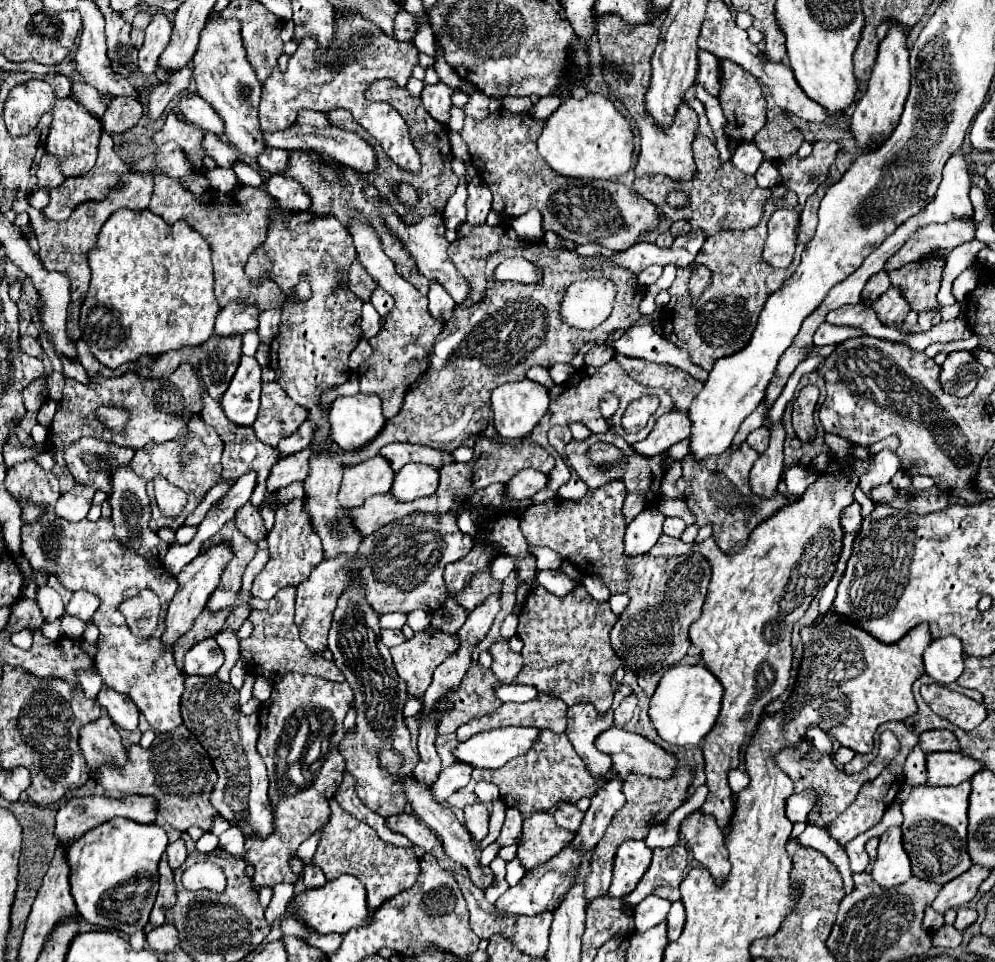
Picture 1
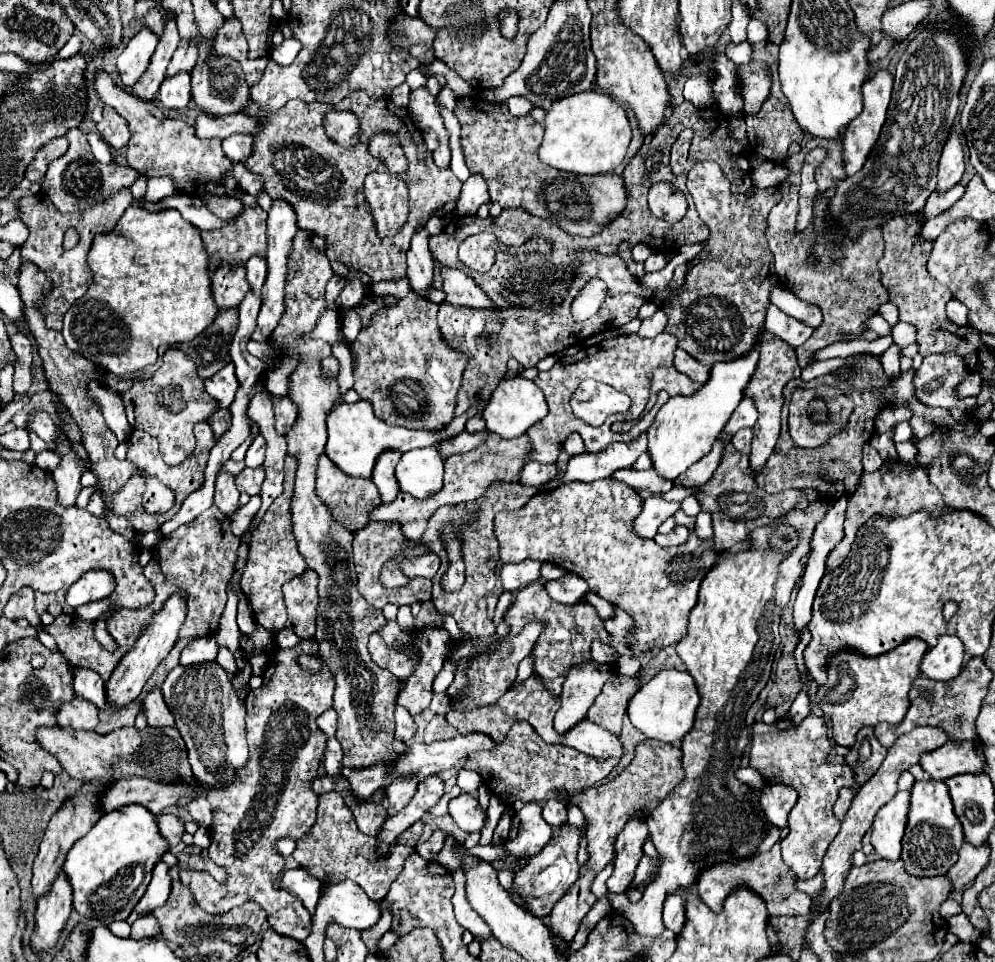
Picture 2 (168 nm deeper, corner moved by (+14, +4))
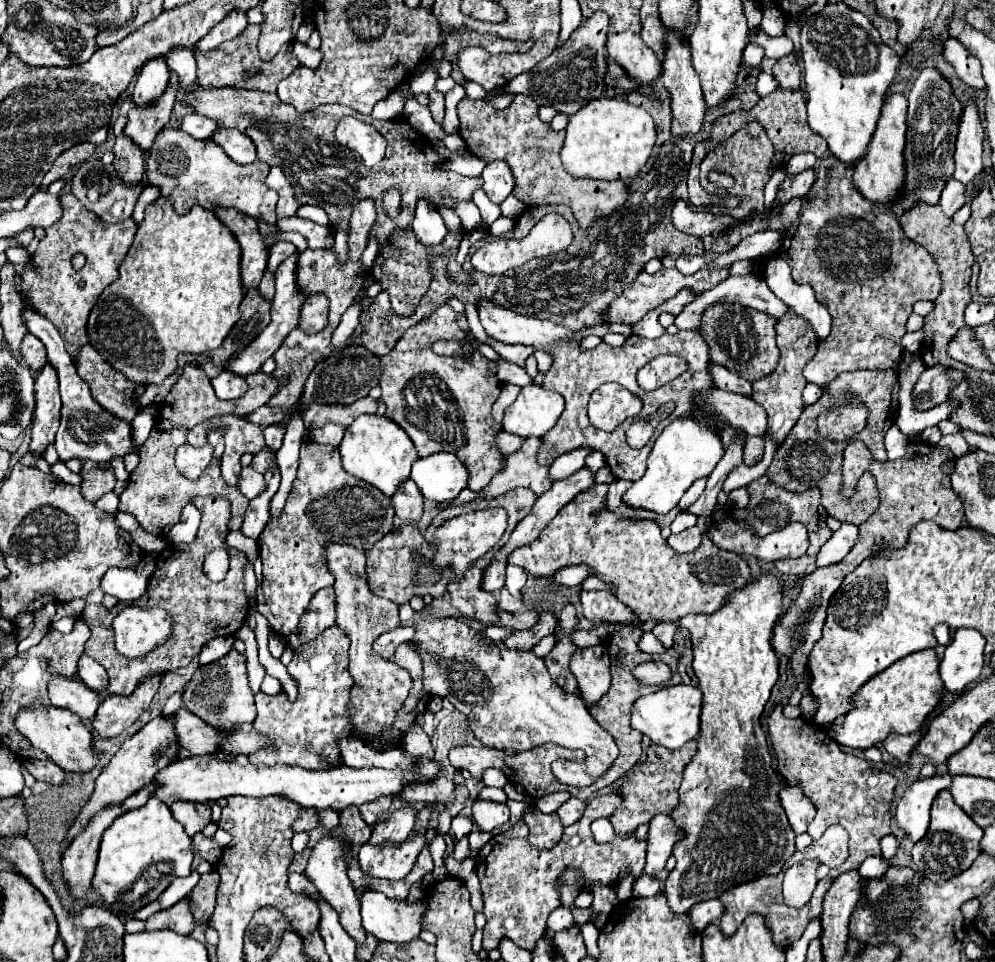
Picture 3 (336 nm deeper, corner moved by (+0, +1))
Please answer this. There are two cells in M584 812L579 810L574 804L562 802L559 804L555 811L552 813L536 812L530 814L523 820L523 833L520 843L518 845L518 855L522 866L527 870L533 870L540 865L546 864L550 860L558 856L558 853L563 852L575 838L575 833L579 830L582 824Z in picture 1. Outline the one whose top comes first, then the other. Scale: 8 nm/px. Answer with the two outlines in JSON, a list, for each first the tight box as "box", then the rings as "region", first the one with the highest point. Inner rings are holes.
[{"box":[553,802,585,833],"region":[[[562,802],[557,808],[555,808],[553,815],[559,828],[565,828],[565,830],[577,833],[577,830],[579,830],[580,825],[582,824],[582,819],[585,813],[579,810],[574,804]]]},{"box":[517,812,574,871],"region":[[[536,812],[523,820],[517,857],[526,871],[533,870],[558,856],[574,838],[574,832],[559,828],[552,813]]]}]

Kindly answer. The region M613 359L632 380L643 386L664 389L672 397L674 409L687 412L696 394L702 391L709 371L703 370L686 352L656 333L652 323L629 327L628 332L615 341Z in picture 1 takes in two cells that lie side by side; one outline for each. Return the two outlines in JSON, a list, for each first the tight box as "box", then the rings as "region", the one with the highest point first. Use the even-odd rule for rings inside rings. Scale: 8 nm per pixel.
[{"box":[613,323,709,383],"region":[[[652,323],[629,327],[628,332],[621,335],[613,347],[615,352],[623,356],[674,365],[703,383],[709,374],[709,371],[694,364],[686,352],[680,351],[673,342],[656,333]]]},{"box":[613,352,704,412],"region":[[[619,352],[613,354],[613,359],[638,384],[666,390],[672,397],[676,410],[687,412],[693,398],[704,387],[702,381],[674,365],[647,362],[644,359],[623,356]]]}]

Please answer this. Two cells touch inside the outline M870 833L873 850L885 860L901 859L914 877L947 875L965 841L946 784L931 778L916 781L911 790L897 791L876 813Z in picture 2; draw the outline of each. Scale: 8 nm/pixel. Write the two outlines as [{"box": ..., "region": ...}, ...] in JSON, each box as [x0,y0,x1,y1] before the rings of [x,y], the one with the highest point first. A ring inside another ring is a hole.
[{"box":[901,779,965,877],"region":[[[927,779],[916,781],[911,789],[908,824],[901,843],[901,860],[908,874],[914,877],[936,877],[947,875],[948,870],[958,861],[958,851],[965,841],[962,824],[956,817],[948,788],[943,781]]]},{"box":[871,790,911,860],"region":[[[911,790],[897,791],[874,817],[871,826],[873,850],[885,860],[901,859],[901,843],[908,824]]]}]

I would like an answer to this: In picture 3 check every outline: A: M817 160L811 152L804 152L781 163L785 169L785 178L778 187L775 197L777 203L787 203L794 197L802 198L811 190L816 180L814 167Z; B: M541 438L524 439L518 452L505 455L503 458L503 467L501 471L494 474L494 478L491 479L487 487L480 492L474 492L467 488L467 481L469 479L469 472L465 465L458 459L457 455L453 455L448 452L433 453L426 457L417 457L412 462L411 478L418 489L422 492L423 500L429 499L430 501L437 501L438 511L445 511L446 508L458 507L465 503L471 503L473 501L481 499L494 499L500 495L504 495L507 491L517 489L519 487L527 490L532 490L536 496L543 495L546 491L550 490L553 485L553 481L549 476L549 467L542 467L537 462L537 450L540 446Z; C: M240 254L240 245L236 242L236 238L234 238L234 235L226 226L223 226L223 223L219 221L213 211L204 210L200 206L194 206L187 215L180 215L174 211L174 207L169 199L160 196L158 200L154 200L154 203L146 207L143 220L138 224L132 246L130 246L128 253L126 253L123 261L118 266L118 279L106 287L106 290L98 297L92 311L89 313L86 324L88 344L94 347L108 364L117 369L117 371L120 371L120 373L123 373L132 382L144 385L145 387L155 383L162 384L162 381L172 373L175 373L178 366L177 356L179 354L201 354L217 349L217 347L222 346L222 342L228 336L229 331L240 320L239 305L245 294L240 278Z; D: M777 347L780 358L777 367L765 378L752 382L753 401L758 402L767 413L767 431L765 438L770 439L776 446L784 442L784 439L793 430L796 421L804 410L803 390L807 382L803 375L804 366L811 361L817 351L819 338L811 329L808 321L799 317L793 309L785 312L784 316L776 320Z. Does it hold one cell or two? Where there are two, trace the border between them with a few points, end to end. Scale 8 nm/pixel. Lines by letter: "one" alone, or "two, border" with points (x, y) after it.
A: two, border (813, 168), (809, 167), (793, 176), (785, 177)
B: two, border (466, 488), (451, 500), (439, 503)
C: one
D: one

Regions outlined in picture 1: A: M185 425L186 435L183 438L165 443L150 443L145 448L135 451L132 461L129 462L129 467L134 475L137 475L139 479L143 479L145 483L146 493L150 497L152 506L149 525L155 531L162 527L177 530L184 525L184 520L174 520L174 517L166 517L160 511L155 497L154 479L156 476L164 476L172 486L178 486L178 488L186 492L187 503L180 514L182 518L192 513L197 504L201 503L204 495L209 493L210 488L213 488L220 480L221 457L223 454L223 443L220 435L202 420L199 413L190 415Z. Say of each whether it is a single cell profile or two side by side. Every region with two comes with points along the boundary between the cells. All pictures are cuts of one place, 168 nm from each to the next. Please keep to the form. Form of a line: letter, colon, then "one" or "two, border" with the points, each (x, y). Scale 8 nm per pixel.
A: one

